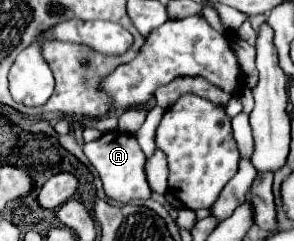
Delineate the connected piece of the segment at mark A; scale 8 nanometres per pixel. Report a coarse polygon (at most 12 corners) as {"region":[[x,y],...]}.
{"region":[[133,135],[85,145],[105,193],[149,199],[145,155]]}

